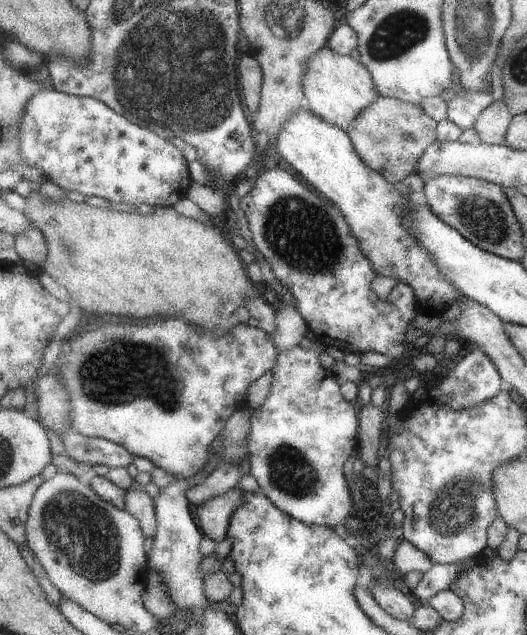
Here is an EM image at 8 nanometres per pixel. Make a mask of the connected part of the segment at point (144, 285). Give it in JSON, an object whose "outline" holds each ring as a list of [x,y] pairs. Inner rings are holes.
{"outline":[[[34,187],[26,199],[24,213],[33,226],[43,231],[48,242],[48,257],[41,268],[67,290],[71,304],[77,304],[85,312],[99,316],[131,316],[137,320],[153,316],[185,318],[219,332],[215,336],[220,337],[238,324],[247,323],[252,316],[246,305],[247,299],[263,296],[264,288],[251,280],[247,265],[227,235],[219,233],[213,226],[179,215],[172,207],[156,207],[152,214],[140,214],[78,203],[66,196],[60,203],[48,203]]]}

